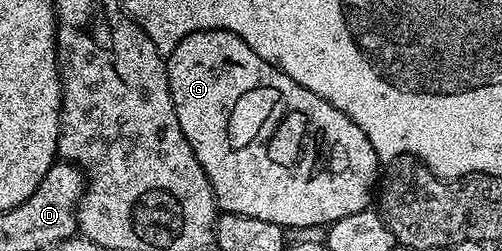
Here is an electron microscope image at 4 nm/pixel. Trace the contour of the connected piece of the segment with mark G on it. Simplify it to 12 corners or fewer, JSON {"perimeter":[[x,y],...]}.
{"perimeter":[[232,31],[167,76],[220,212],[326,228],[381,161]]}

